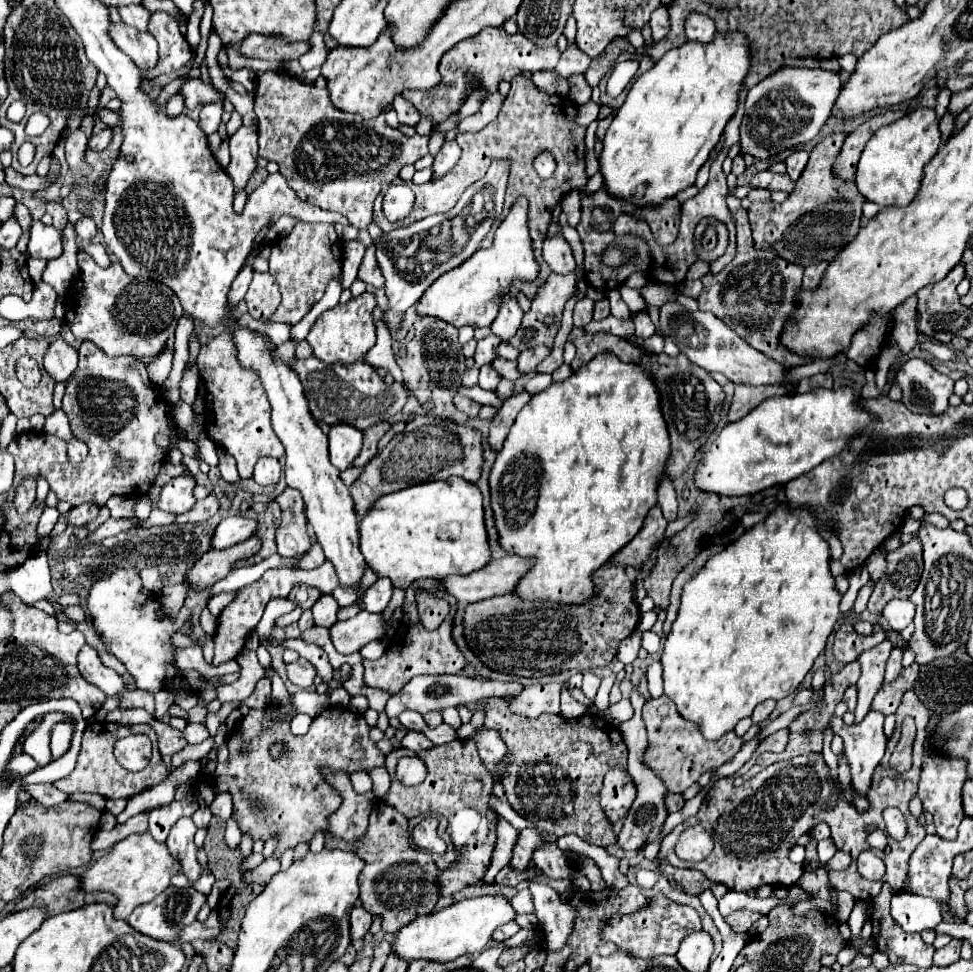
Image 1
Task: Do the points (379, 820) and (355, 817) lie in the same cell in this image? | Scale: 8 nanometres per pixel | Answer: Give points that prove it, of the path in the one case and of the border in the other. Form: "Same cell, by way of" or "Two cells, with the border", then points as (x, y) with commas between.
Two cells, with the border (326, 833), (332, 834), (346, 843), (359, 843), (367, 833), (371, 810), (378, 801)

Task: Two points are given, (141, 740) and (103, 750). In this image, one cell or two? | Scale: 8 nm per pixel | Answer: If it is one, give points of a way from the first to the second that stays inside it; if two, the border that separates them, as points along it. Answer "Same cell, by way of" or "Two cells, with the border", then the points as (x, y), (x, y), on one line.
Two cells, with the border (114, 745), (114, 755), (116, 758), (116, 763), (119, 763), (122, 767), (126, 767), (128, 771), (131, 772)

